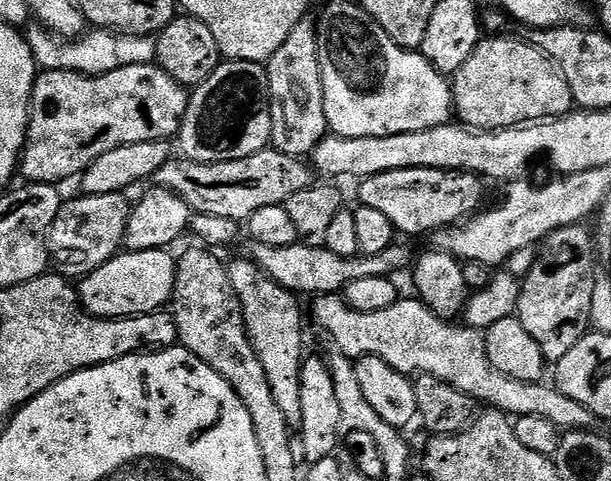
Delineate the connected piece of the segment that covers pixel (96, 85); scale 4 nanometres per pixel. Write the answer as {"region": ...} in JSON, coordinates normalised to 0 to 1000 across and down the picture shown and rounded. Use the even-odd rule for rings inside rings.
{"region":[[[224,133],[219,137],[201,137],[187,150],[173,150],[172,154],[129,154],[119,146],[65,146],[59,158],[59,173],[52,177],[52,214],[46,220],[46,281],[39,291],[39,308],[33,322],[29,339],[31,360],[41,362],[47,380],[75,378],[80,383],[100,383],[110,370],[123,372],[136,362],[139,349],[154,333],[160,333],[160,324],[167,324],[167,316],[180,316],[195,304],[206,299],[232,299],[234,295],[267,295],[282,291],[295,277],[295,260],[301,247],[301,235],[308,222],[309,189],[303,181],[293,179],[288,168],[270,146],[264,146],[254,133]]]}

